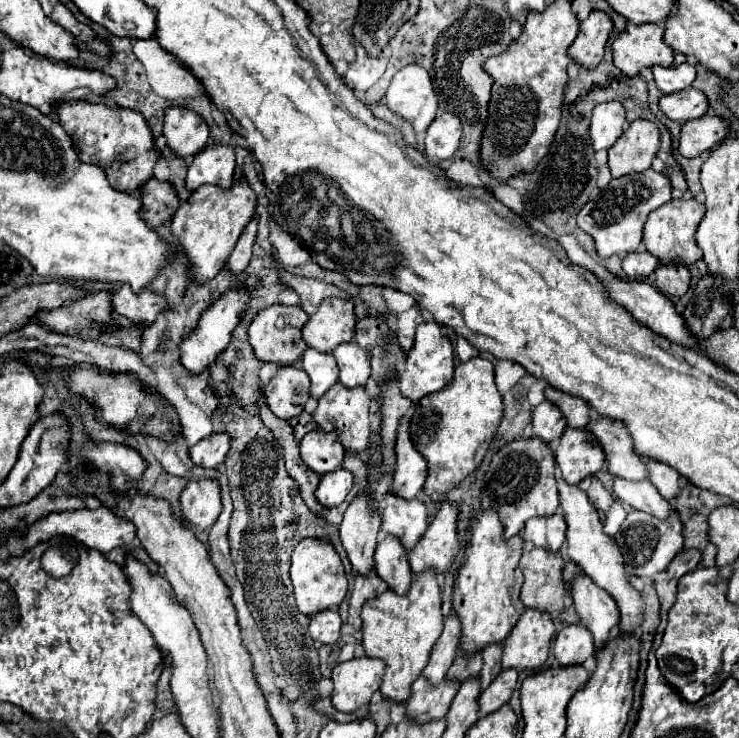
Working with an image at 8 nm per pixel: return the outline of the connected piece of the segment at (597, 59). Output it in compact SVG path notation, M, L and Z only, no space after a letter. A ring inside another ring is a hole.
M591 11L587 19L581 21L577 39L569 47L569 55L585 65L585 67L597 67L603 59L605 43L613 31L613 19L603 11Z

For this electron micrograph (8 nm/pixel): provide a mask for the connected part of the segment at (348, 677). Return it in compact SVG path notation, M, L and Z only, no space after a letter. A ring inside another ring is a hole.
M359 657L339 663L333 669L333 707L343 713L353 713L355 709L369 703L371 695L379 689L383 679L385 663L381 659Z

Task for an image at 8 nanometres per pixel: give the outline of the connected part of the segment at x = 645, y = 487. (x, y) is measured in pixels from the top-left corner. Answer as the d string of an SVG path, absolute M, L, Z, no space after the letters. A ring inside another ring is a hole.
M613 479L613 495L623 501L625 505L651 513L657 519L665 519L671 511L669 501L665 501L655 487L643 479L643 481L627 481L627 479Z

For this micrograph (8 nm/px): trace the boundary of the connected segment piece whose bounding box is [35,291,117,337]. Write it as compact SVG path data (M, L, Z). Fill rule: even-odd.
M97 291L91 293L65 309L39 311L35 321L49 331L81 337L97 337L97 329L91 331L91 323L117 323L111 317L111 293Z

